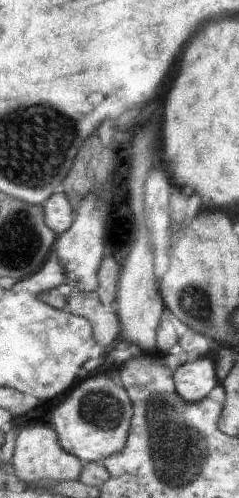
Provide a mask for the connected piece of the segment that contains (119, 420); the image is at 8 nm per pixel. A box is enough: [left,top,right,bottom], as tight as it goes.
[52,375,133,463]

